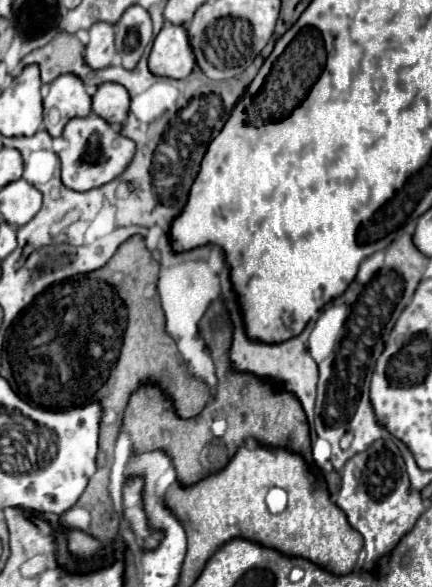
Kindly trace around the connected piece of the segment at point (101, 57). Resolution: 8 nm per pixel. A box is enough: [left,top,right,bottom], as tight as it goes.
[85,21,115,69]

